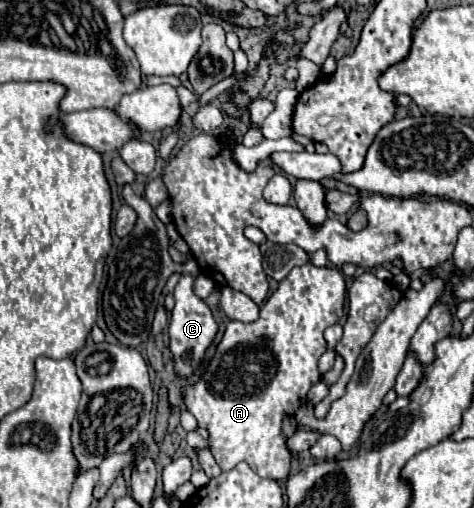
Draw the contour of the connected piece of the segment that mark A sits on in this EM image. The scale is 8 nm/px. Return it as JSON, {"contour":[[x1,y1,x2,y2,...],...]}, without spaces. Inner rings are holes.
{"contour":[[312,262,292,268,290,274,278,282,278,288,260,306,260,318,256,322,230,322,226,326,222,342,216,346,200,380,182,388,182,400,186,408,198,420,198,426,208,430,208,444,218,466,228,472,238,462,246,462,258,476,270,480,286,480,290,474,290,450,286,436,282,434,284,416,294,416,300,406,306,404,308,390,320,382,318,360,326,352,324,330,334,326,344,314,346,286,342,292,342,274,330,266,314,266],[242,350,250,360,226,360,226,352]]}

